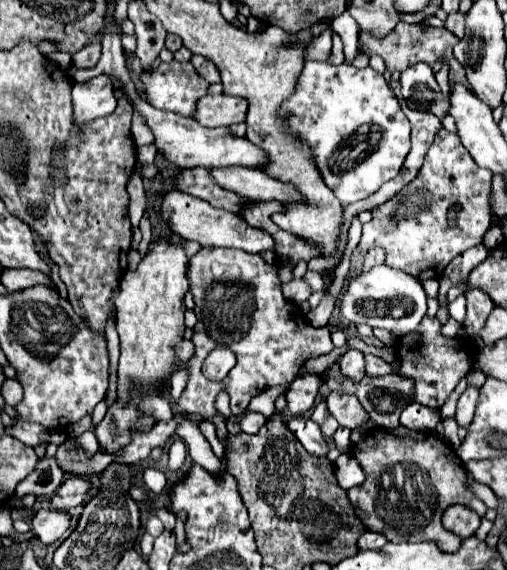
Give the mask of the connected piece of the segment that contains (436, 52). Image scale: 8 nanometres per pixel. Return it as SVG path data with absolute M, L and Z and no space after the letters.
M399 23L395 27L395 31L391 31L391 35L387 35L387 39L371 39L371 35L367 33L361 33L361 43L365 47L367 53L377 53L383 61L385 61L385 67L393 73L393 71L403 71L407 69L411 63L427 63L427 65L433 65L435 61L443 61L447 59L449 63L449 79L459 79L459 83L467 83L467 79L463 79L463 69L459 67L459 63L455 63L455 59L449 59L451 55L451 47L455 47L455 43L459 41L453 33L449 33L447 29L437 29L437 27L429 27L427 31L421 31L419 25L409 25L409 23Z

